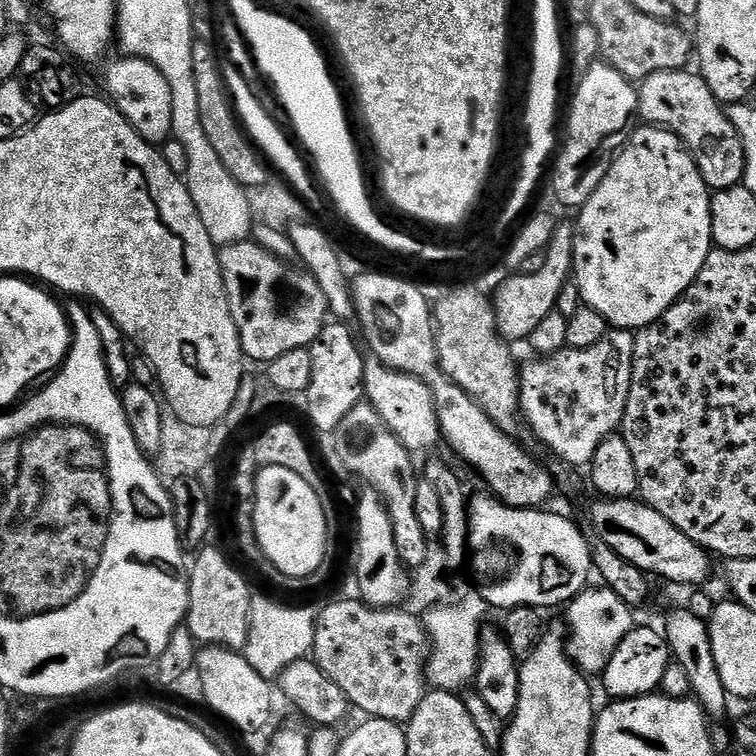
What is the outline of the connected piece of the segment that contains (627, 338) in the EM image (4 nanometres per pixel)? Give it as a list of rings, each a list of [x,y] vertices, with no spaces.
[[[609,330],[602,338],[602,342],[598,342],[598,346],[586,346],[586,350],[578,350],[577,348],[564,347],[562,351],[554,353],[553,356],[542,356],[539,358],[532,358],[528,365],[519,369],[520,380],[520,414],[526,425],[529,433],[533,432],[546,447],[548,452],[553,456],[565,459],[577,466],[591,465],[594,458],[594,450],[598,450],[598,446],[607,438],[613,435],[623,425],[624,411],[626,410],[626,402],[630,394],[630,382],[632,381],[632,359],[634,358],[634,342],[635,335],[628,330]]]

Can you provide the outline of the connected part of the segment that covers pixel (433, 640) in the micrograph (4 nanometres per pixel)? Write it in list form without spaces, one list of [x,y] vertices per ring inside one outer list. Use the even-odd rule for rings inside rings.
[[[472,590],[465,600],[450,603],[429,607],[422,619],[428,643],[434,646],[428,654],[426,679],[433,689],[456,694],[467,689],[476,679],[480,667],[480,641],[486,628],[484,619],[490,613],[490,606],[476,590]]]

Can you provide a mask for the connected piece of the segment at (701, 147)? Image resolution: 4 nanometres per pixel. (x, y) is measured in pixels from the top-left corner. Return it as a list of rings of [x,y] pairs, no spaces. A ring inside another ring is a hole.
[[[692,70],[659,72],[639,85],[640,120],[664,128],[684,143],[709,189],[732,188],[741,183],[746,170],[744,143],[730,122],[725,105],[714,98],[703,76]]]

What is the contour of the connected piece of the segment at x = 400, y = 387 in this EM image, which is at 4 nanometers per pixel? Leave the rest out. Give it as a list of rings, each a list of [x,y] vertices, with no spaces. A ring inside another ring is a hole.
[[[375,358],[365,359],[364,394],[367,403],[371,404],[374,410],[378,410],[382,422],[386,422],[386,426],[408,447],[409,452],[419,454],[423,448],[432,448],[436,443],[441,443],[440,423],[436,417],[436,404],[432,400],[432,391],[417,376],[411,376],[405,372],[395,372],[393,368],[388,368]]]

